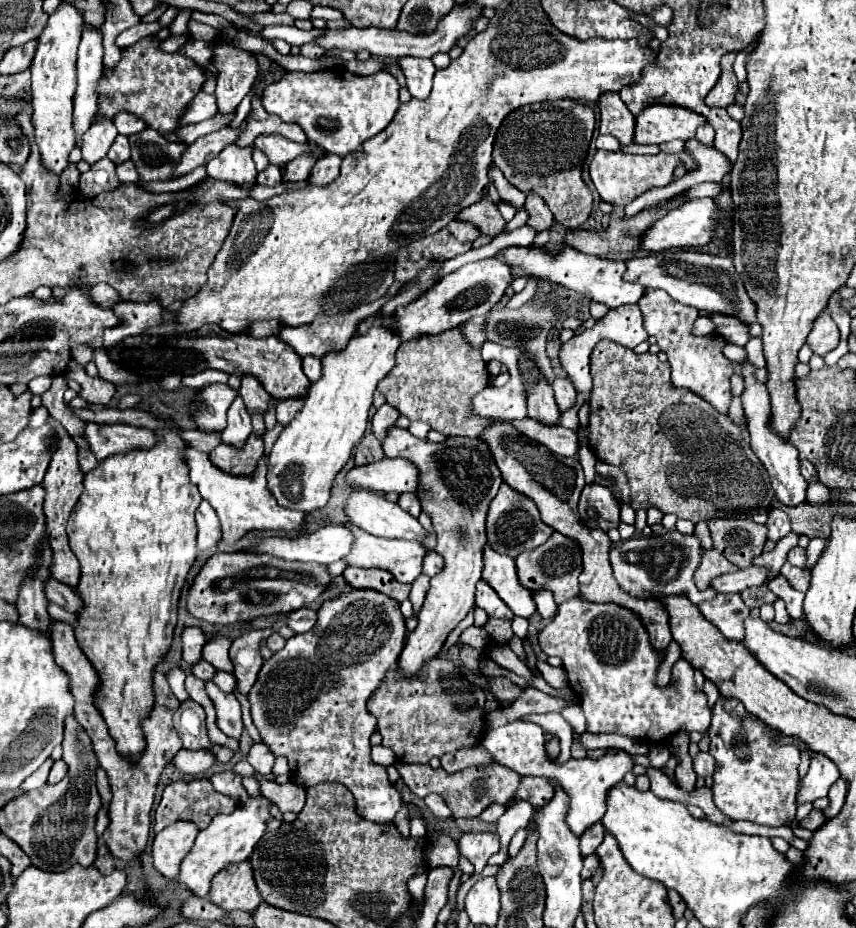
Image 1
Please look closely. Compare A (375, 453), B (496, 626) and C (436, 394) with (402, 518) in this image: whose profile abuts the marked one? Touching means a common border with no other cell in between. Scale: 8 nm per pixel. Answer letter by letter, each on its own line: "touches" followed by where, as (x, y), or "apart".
A: apart
B: apart
C: apart

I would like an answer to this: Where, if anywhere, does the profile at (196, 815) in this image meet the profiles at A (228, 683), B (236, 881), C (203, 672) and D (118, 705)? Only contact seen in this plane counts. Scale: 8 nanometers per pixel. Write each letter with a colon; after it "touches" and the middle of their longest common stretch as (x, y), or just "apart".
A: apart
B: apart
C: apart
D: apart

